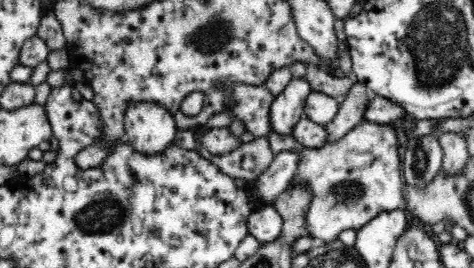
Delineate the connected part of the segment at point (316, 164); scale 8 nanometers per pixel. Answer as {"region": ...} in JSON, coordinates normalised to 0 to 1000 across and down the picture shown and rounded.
{"region":[[[766,448],[734,500],[726,500],[724,515],[679,552],[646,549],[616,504],[593,515],[572,493],[568,511],[563,522],[576,578],[616,567],[633,582],[624,649],[616,657],[605,701],[650,690],[654,761],[641,799],[646,877],[679,899],[679,910],[711,907],[724,858],[755,866],[802,795],[854,776],[840,507],[823,463],[804,466]]]}

